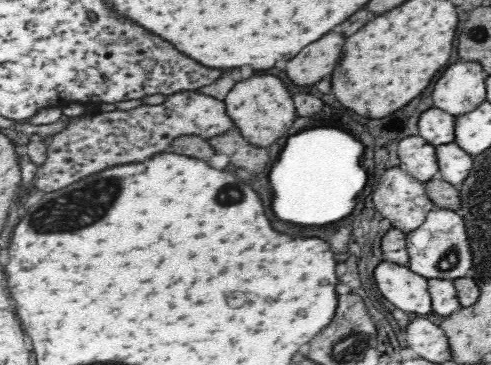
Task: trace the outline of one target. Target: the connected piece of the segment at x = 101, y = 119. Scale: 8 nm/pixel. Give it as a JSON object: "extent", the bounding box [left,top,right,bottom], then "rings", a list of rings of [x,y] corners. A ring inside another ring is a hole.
{"extent":[34,90,233,194],"rings":[[[197,90],[186,91],[168,95],[162,104],[144,104],[130,110],[115,109],[110,112],[98,112],[91,115],[82,115],[70,118],[64,128],[48,137],[46,148],[46,160],[40,164],[34,176],[36,191],[50,194],[56,190],[76,184],[83,178],[92,176],[100,171],[128,163],[141,163],[160,153],[176,153],[188,155],[188,158],[200,159],[210,162],[215,154],[209,140],[218,135],[223,135],[233,127],[231,118],[226,113],[224,101],[217,100],[212,96],[201,94]]]}

